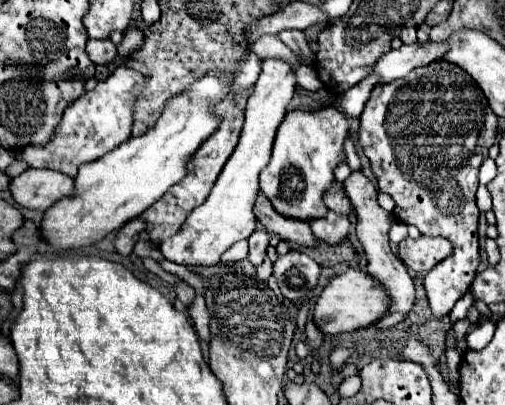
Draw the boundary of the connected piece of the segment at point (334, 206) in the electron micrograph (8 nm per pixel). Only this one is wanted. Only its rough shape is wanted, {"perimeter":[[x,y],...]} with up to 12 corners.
{"perimeter":[[341,182],[325,194],[325,206],[349,216],[353,206]]}

